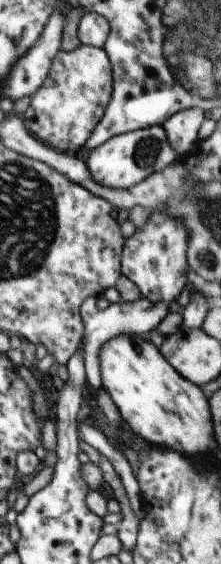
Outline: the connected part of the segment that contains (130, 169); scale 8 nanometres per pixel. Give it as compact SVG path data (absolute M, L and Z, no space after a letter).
M152 126L111 137L91 151L86 165L96 183L105 188L127 190L138 185L151 173L156 173L179 159L180 155L167 142L165 129L162 126Z

